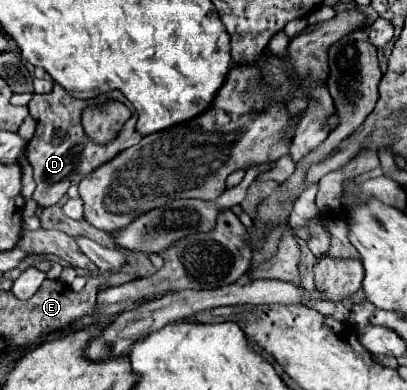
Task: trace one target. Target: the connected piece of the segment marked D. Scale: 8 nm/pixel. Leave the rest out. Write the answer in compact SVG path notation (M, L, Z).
M55 84L49 94L33 94L33 98L29 102L31 118L35 118L37 130L35 130L35 136L29 144L27 156L31 156L29 160L31 160L31 168L33 168L33 178L35 178L35 184L37 184L37 188L33 192L33 200L39 206L57 204L65 196L65 192L71 184L79 184L97 166L105 164L107 160L117 156L121 150L137 144L143 138L135 130L135 118L131 118L123 126L123 130L119 132L119 138L115 142L111 142L111 152L107 150L107 146L93 144L83 134L83 128L81 128L81 110L87 104L89 104L87 100L73 98L59 84Z

